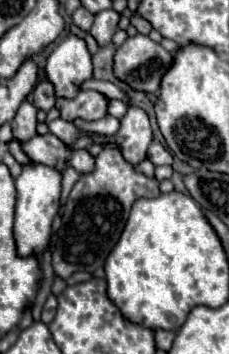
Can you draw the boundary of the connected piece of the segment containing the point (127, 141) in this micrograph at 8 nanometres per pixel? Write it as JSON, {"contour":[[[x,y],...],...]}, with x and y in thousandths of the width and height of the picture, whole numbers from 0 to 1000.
{"contour":[[[568,299],[550,328],[524,345],[524,367],[507,384],[463,390],[463,384],[419,384],[410,401],[524,401],[533,407],[533,441],[568,458],[568,463],[611,463],[620,452],[638,452],[638,424],[664,401],[672,379],[664,379],[664,356],[646,339],[646,322],[603,305],[603,299]]]}

